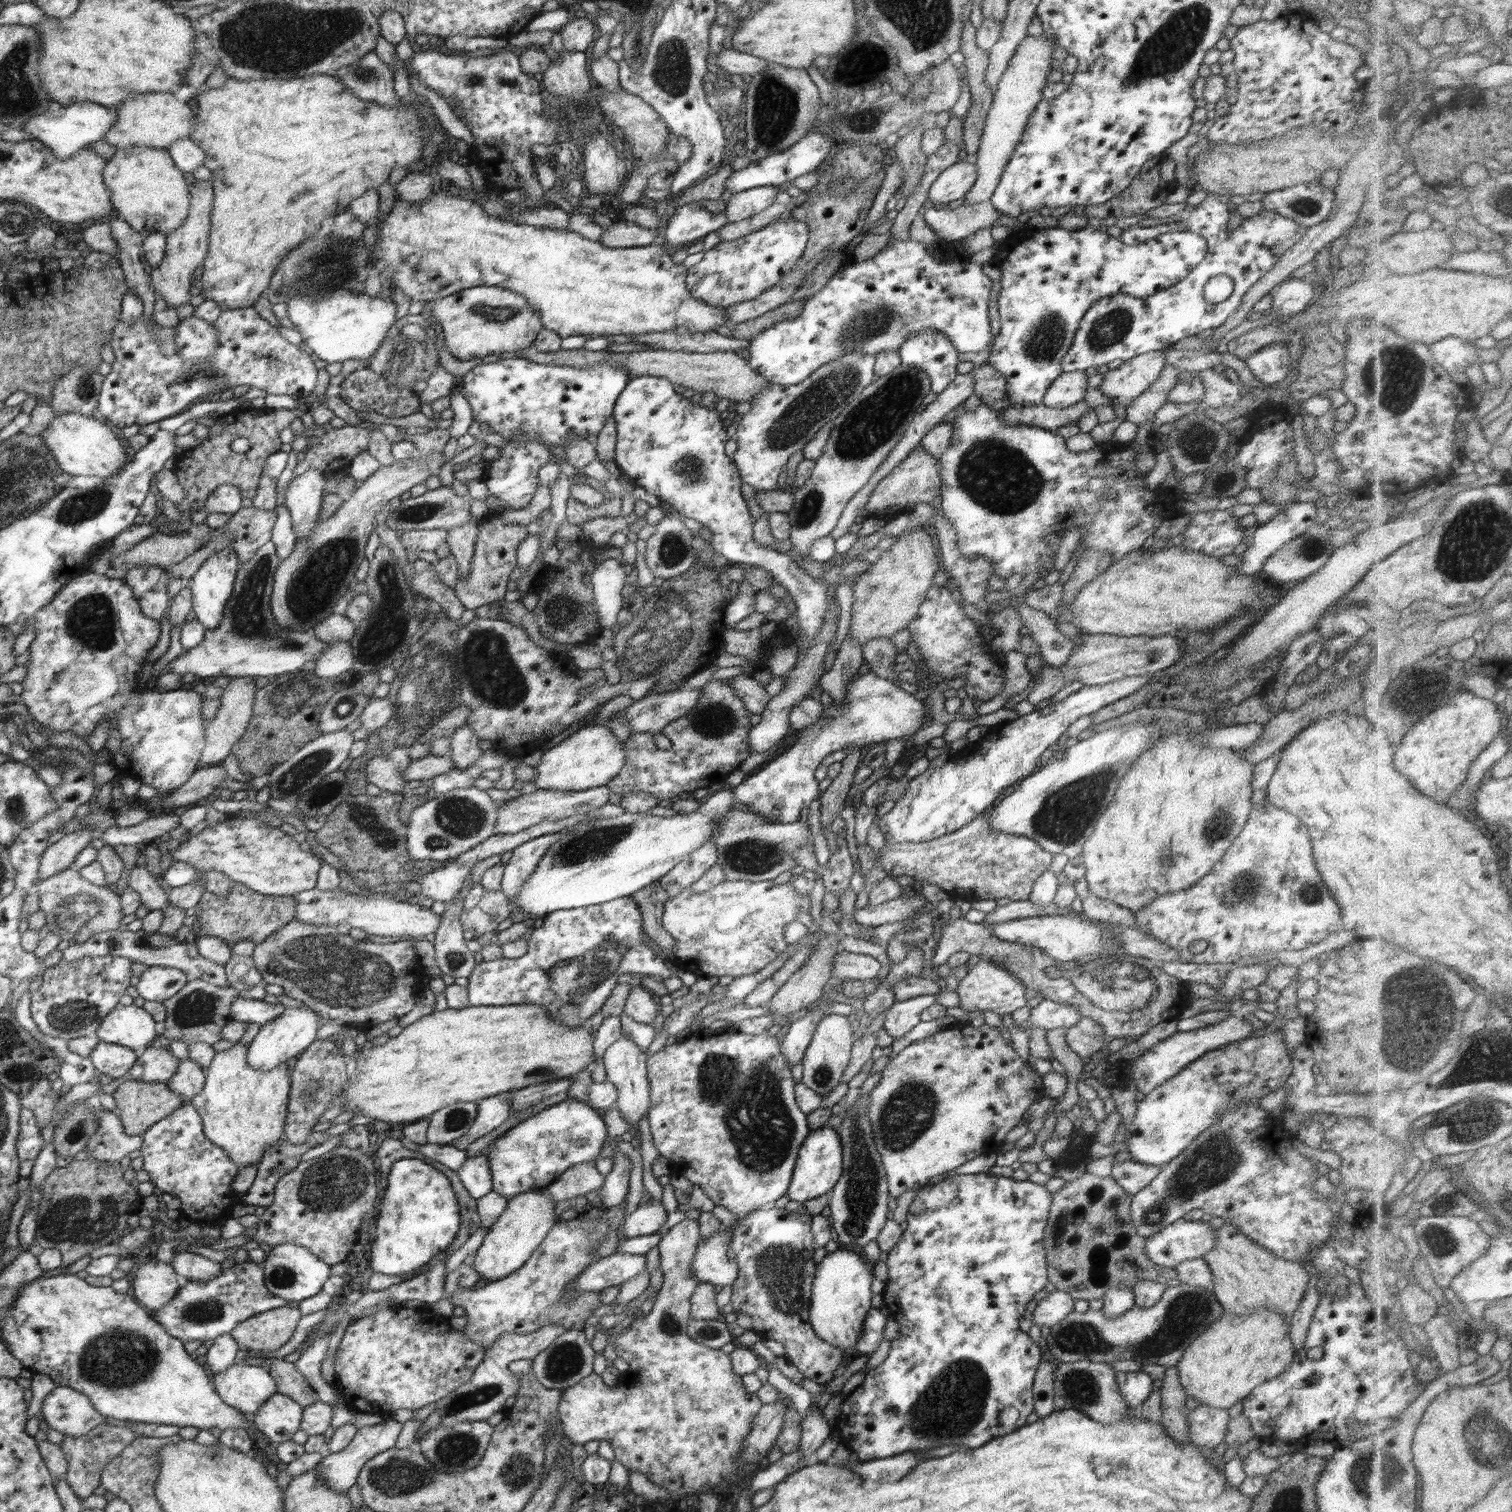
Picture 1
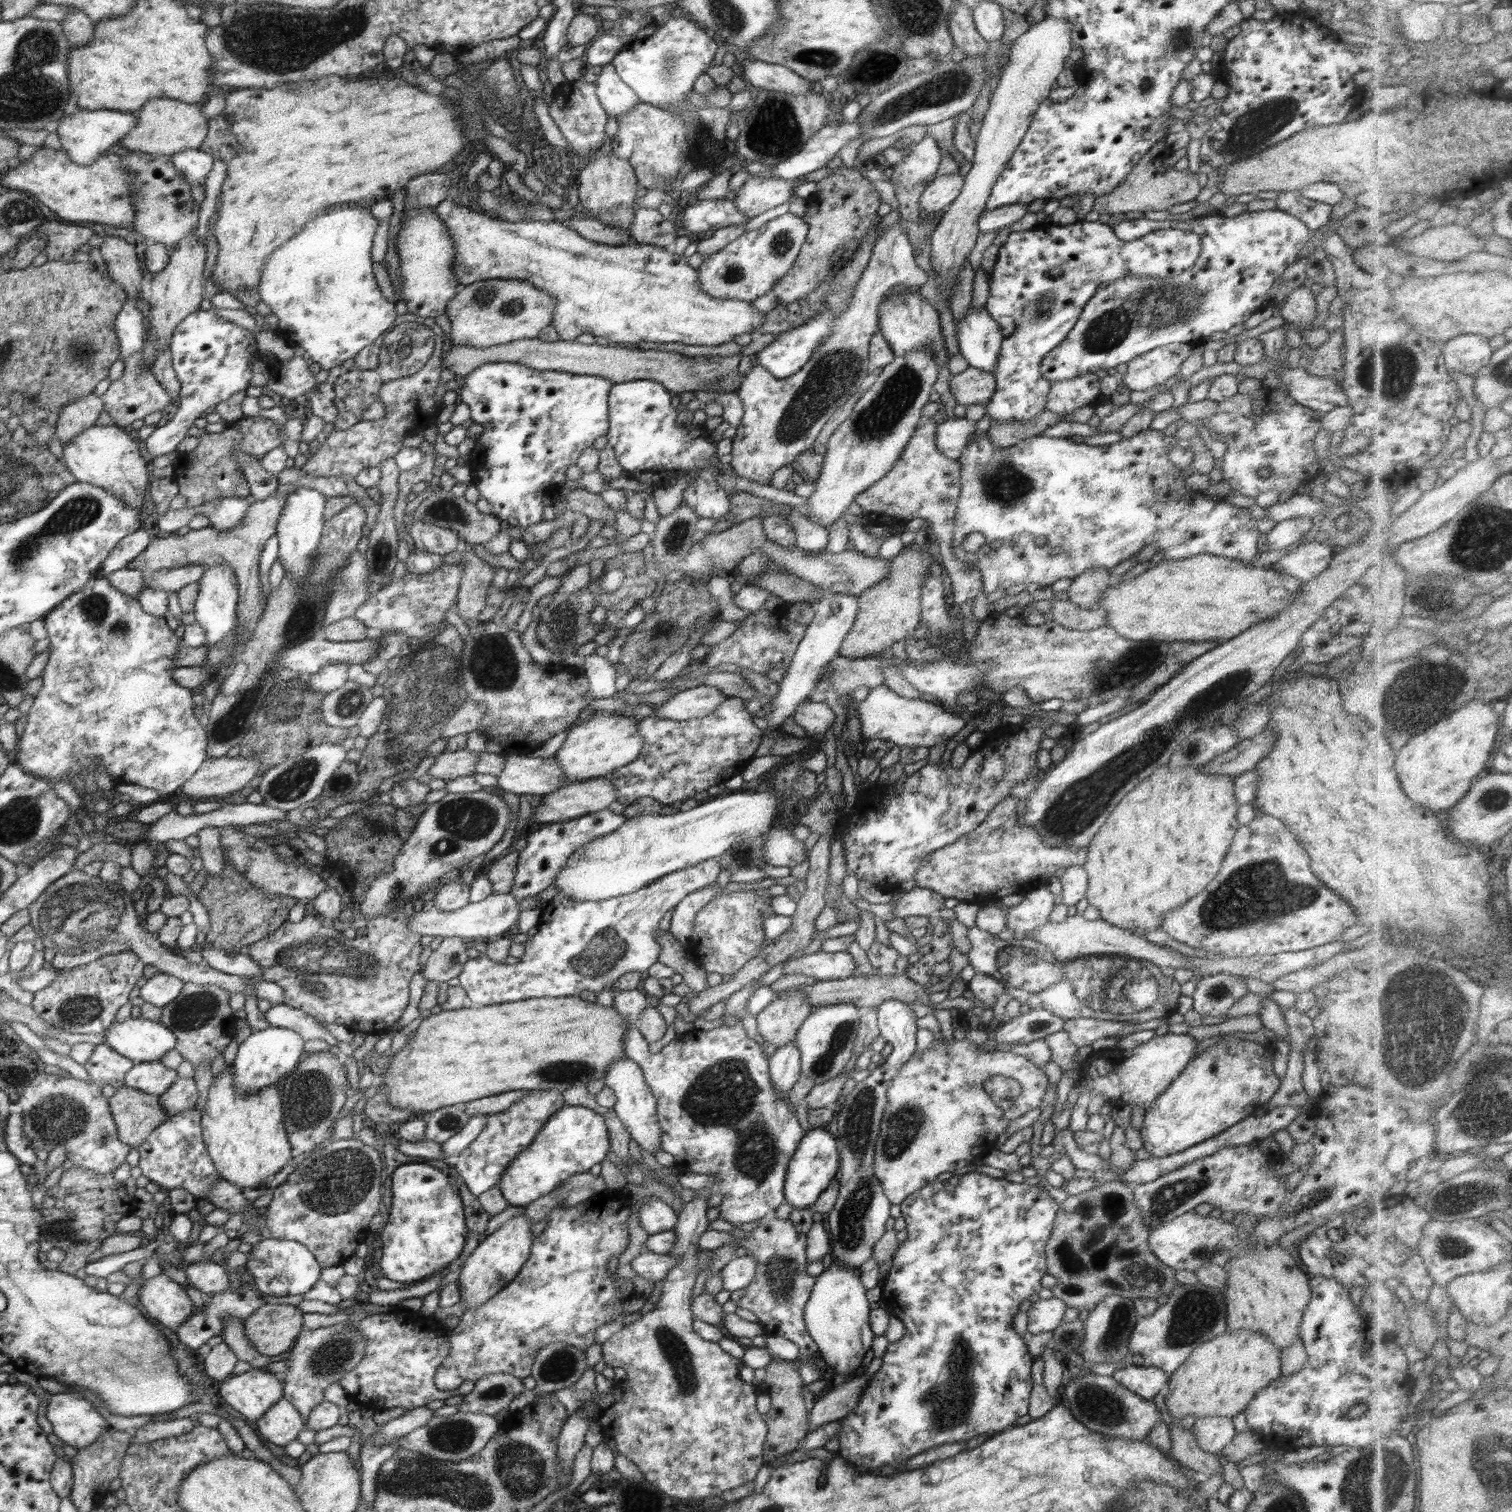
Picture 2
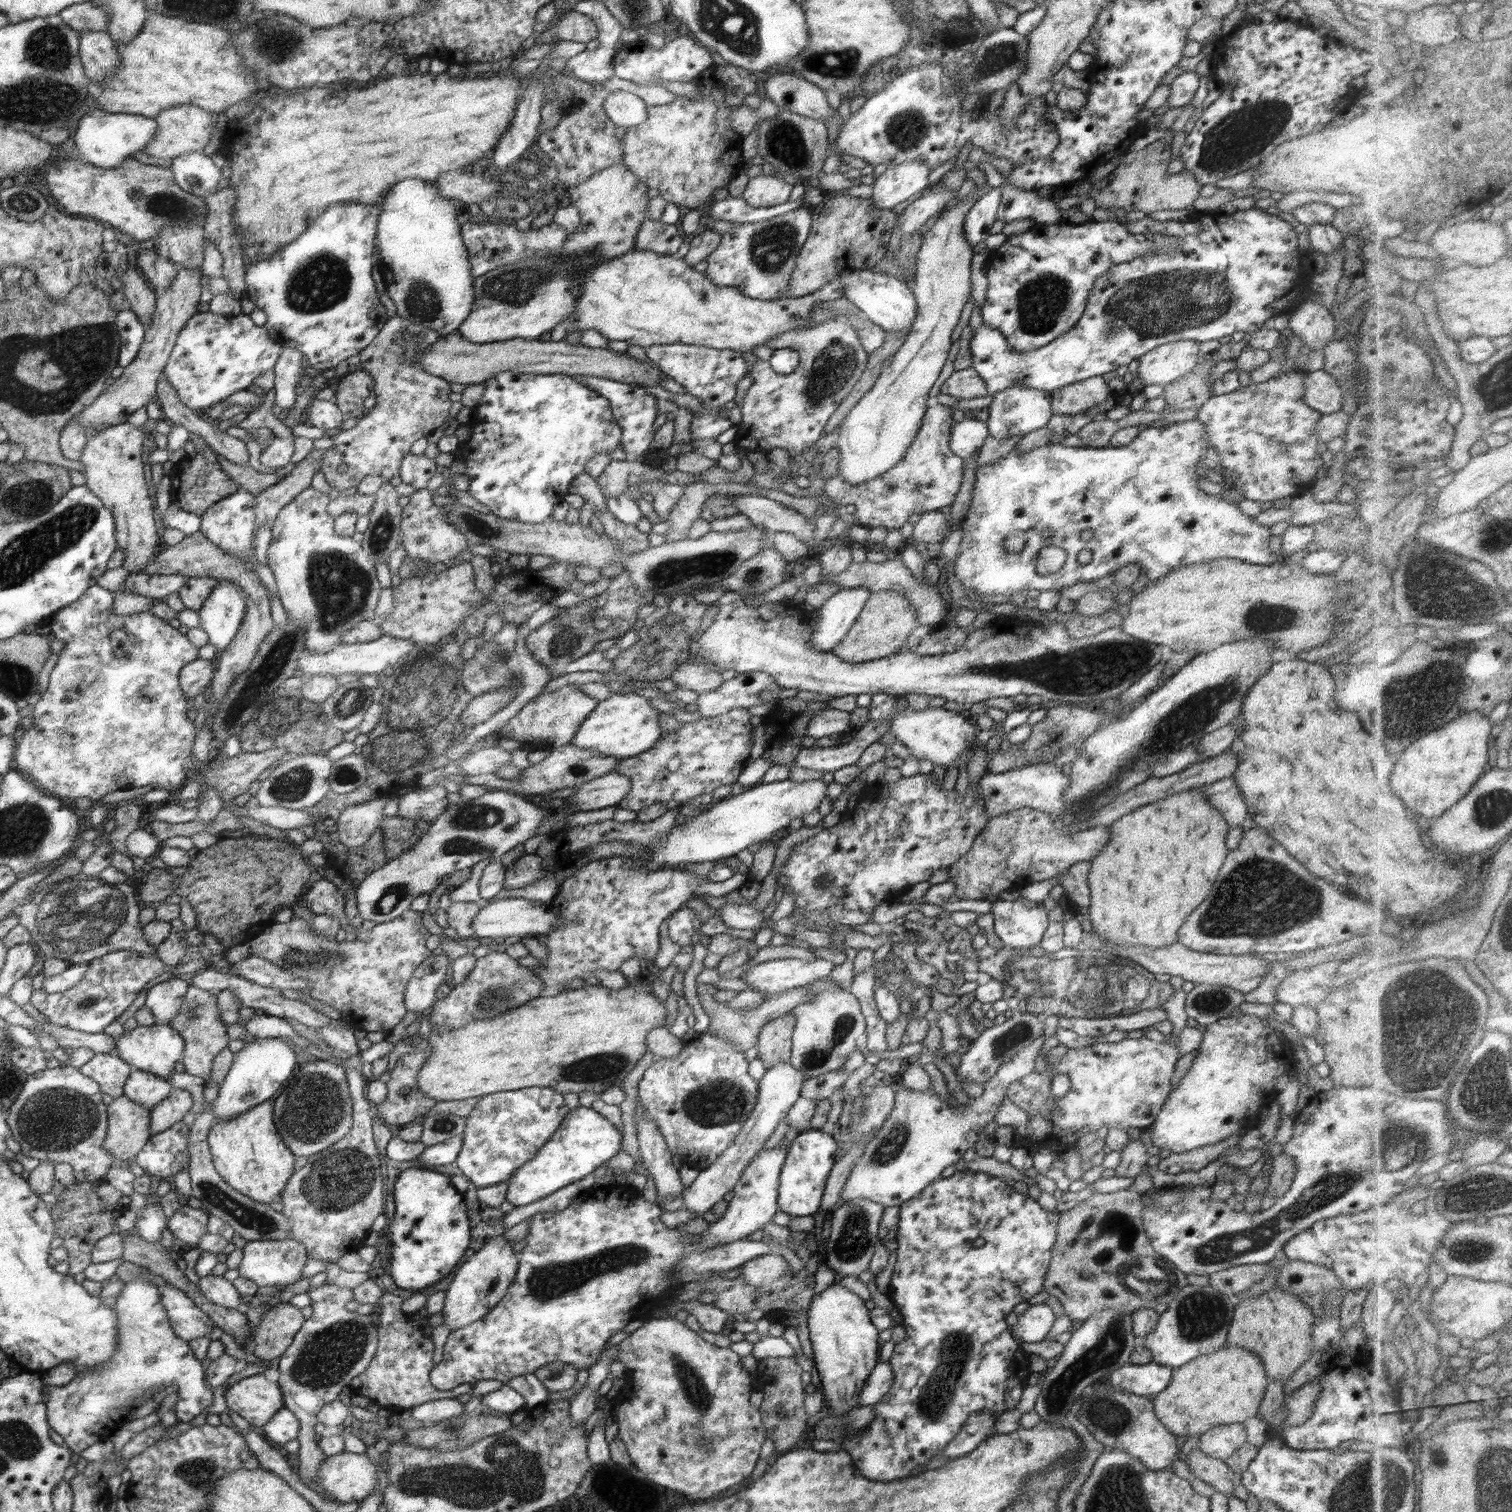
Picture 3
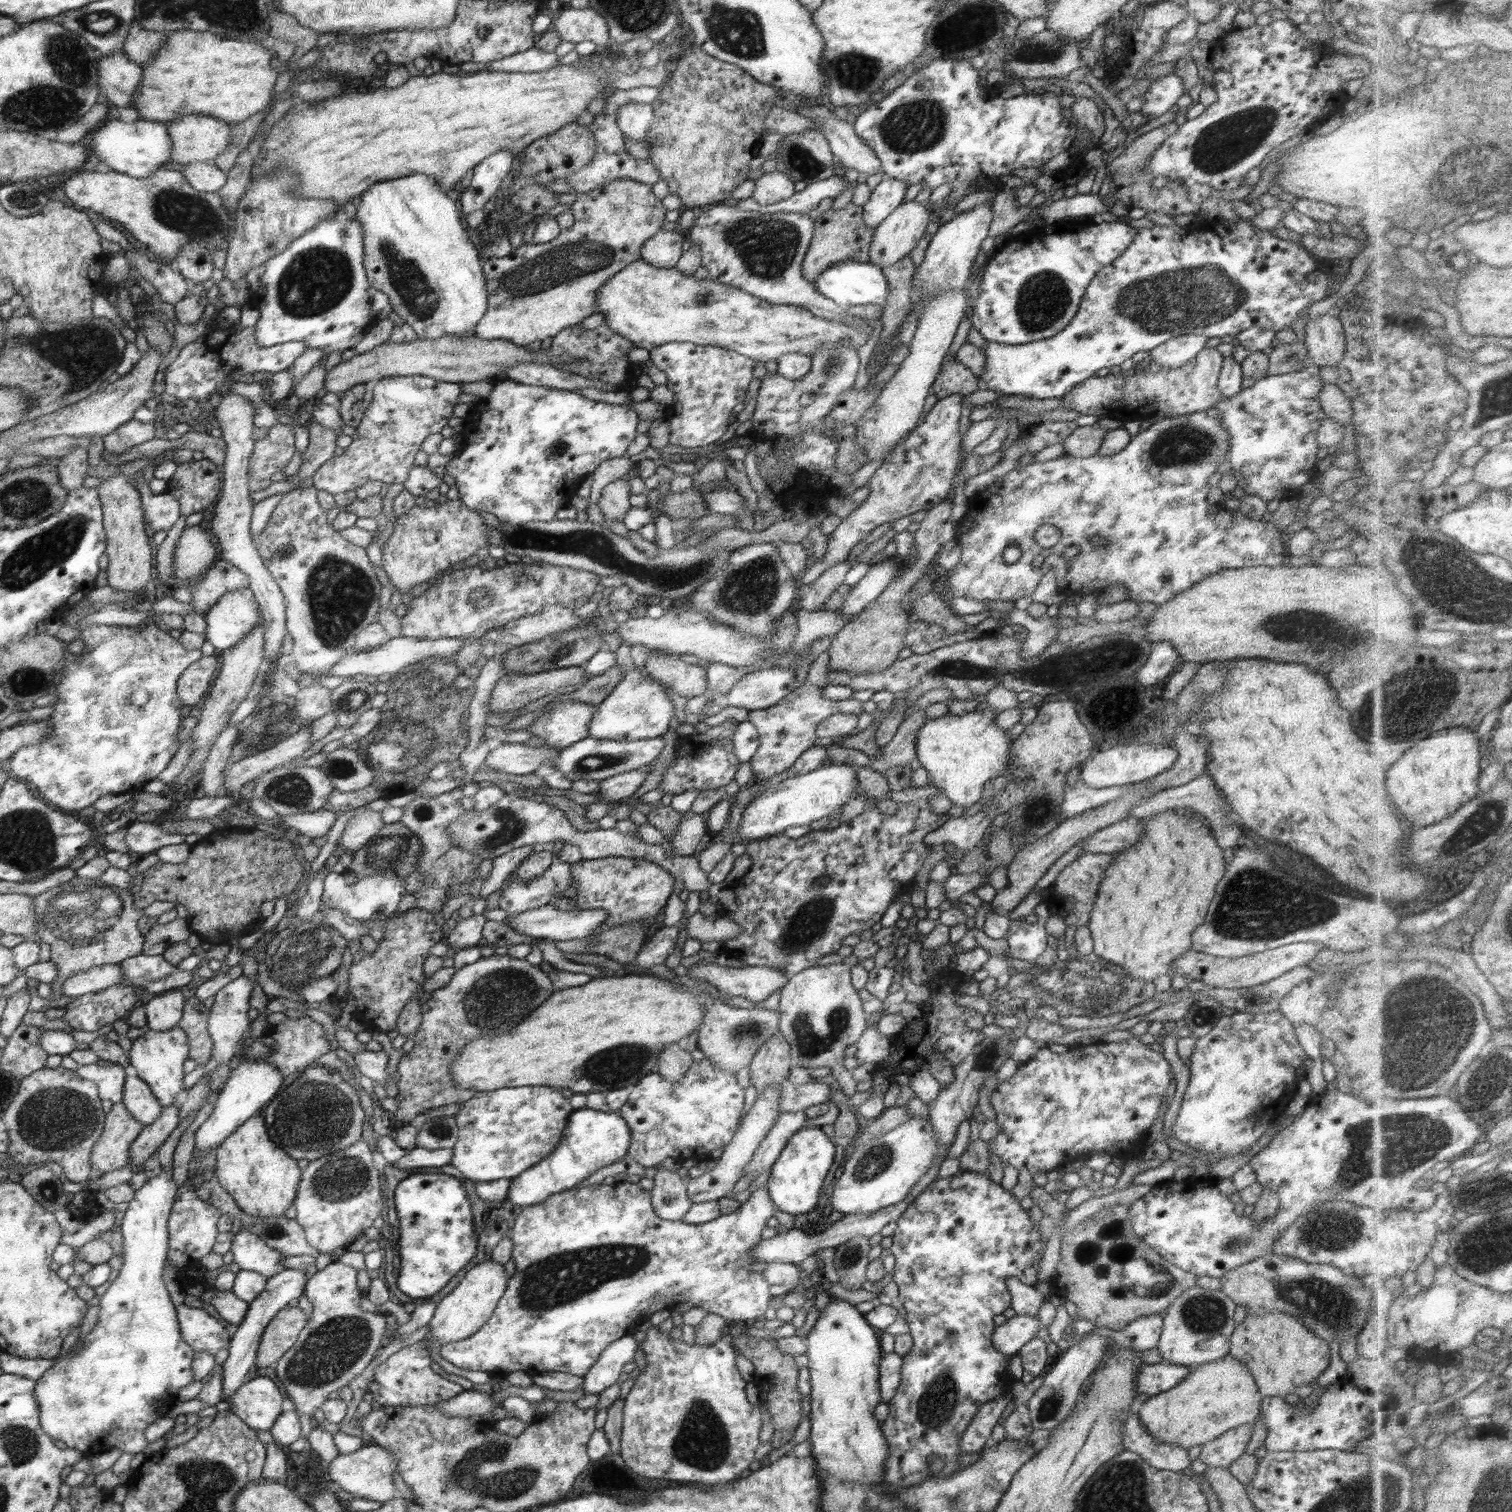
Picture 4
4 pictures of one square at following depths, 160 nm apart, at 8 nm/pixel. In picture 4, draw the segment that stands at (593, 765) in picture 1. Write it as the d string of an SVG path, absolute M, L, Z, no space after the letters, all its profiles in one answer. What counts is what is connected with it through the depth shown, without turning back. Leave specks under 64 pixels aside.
M621 645L616 651L617 666L622 678L614 690L597 706L589 724L589 736L602 740L631 741L662 737L670 728L674 705L666 693L666 685L643 676L630 656L630 646Z

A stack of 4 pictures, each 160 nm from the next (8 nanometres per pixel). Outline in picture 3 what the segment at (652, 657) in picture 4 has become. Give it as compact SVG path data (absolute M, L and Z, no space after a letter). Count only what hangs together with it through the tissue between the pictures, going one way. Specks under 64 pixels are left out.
M682 663L669 678L677 688L694 690L698 695L716 690L723 683L721 674L708 669L706 663Z

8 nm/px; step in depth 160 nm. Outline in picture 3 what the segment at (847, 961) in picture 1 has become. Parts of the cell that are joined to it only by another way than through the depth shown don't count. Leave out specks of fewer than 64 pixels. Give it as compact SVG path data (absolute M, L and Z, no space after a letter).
M787 958L787 960L770 960L750 968L741 980L754 991L764 992L768 998L794 988L802 988L810 982L828 978L836 965L815 958L814 962Z

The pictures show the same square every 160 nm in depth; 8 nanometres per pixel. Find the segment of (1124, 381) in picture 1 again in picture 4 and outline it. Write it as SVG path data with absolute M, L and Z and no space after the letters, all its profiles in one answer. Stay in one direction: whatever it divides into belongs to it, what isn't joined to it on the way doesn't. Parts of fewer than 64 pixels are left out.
M1183 334L1169 338L1150 351L1152 363L1173 369L1184 366L1206 347L1208 337L1197 334Z

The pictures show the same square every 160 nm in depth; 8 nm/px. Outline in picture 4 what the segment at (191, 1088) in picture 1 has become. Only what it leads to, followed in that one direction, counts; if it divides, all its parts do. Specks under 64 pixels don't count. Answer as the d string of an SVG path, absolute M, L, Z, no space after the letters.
M166 1106L161 1112L161 1116L153 1124L142 1129L129 1150L131 1153L130 1166L139 1169L168 1140L168 1136L181 1122L179 1114L179 1107Z

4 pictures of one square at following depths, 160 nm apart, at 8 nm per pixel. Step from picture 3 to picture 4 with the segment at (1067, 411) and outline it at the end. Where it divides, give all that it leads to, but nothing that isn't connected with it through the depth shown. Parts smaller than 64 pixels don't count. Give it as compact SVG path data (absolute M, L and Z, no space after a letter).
M1204 347L1194 360L1184 366L1169 369L1158 363L1147 368L1135 366L1118 374L1096 374L1080 382L1062 396L1058 408L1092 414L1100 418L1114 418L1123 422L1142 420L1153 415L1156 419L1197 413L1216 406L1225 396L1217 388L1220 369L1225 358L1217 347Z

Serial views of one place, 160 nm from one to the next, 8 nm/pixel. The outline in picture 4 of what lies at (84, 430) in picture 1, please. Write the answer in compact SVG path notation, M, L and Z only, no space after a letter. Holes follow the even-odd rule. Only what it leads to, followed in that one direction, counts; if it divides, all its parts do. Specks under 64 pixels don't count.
M137 419L128 421L125 425L119 426L114 433L102 437L105 446L104 451L110 451L110 454L118 456L132 446L138 446L138 444L152 440L154 430L156 430L154 423L144 423ZM126 476L103 478L96 487L104 504L108 586L114 590L142 590L152 578L152 546L146 532L146 512L139 491Z

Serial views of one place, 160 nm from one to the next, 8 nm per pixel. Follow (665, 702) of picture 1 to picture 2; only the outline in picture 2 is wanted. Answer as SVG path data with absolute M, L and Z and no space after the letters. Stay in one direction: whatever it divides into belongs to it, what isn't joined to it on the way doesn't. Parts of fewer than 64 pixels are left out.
M699 685L680 691L664 705L656 706L657 711L653 715L670 721L692 721L708 716L728 697L716 687Z

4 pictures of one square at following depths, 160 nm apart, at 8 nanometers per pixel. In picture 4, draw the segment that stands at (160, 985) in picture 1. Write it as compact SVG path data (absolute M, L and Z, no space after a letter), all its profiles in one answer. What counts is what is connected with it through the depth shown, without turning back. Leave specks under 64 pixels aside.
M176 989L156 995L155 998L144 1003L146 1029L174 1029L182 1019L186 1002L184 994L182 994L180 989Z

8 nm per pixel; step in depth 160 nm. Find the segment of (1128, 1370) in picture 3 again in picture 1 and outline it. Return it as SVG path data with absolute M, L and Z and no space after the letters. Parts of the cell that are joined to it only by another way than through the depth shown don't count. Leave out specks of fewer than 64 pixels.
M1146 1368L1136 1372L1115 1372L1119 1390L1128 1408L1138 1411L1142 1403L1150 1396L1155 1384L1152 1374L1153 1372Z

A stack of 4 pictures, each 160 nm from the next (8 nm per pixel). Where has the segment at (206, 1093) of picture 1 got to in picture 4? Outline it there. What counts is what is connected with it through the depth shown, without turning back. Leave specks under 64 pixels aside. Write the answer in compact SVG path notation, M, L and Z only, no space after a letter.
M261 1113L250 1117L241 1128L215 1148L215 1174L224 1190L250 1216L282 1216L297 1198L300 1168L296 1159L282 1150L269 1137L269 1129Z

